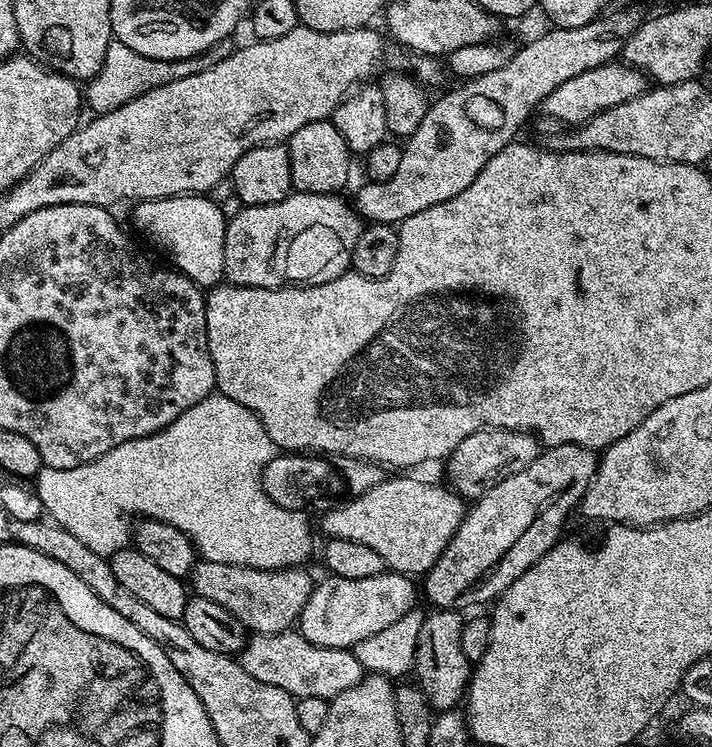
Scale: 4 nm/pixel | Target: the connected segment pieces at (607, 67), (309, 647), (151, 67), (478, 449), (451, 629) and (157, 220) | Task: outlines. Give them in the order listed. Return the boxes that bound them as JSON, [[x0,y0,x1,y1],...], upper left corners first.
[[542,62,650,126],[238,630,366,701],[84,37,236,115],[447,428,542,502],[415,608,473,710],[132,194,226,290]]

